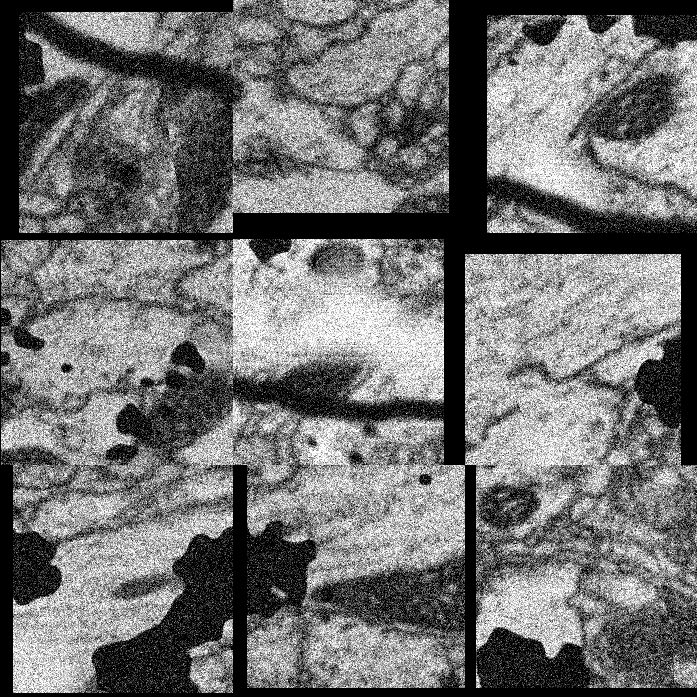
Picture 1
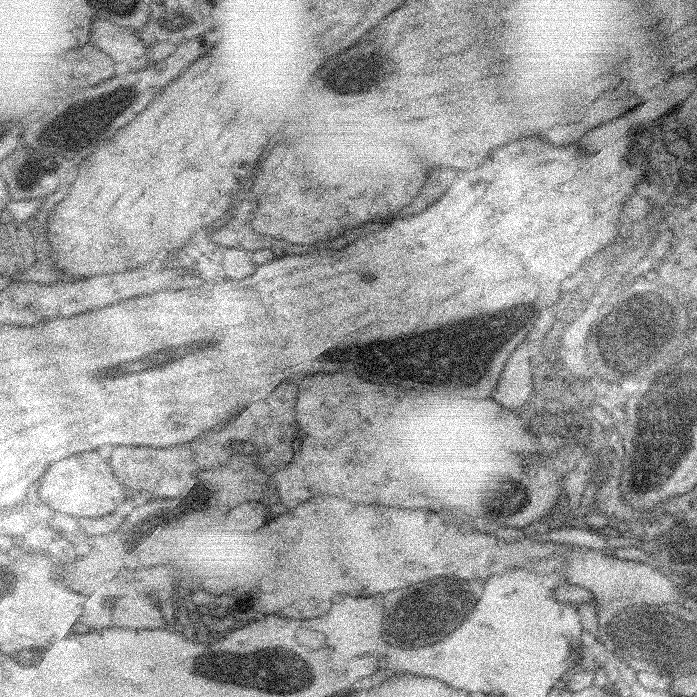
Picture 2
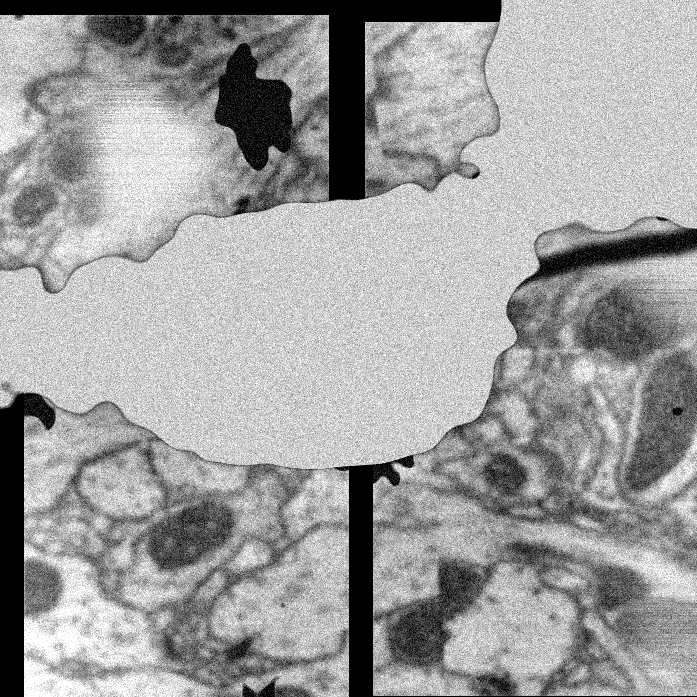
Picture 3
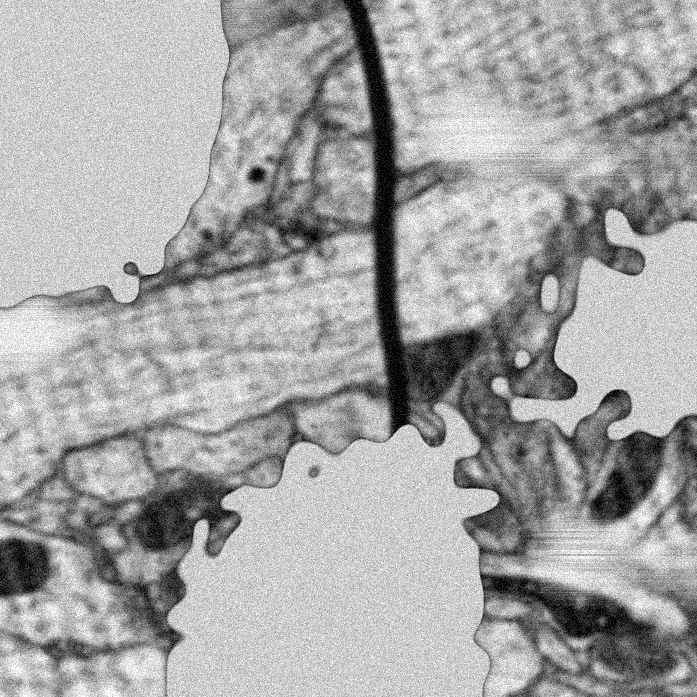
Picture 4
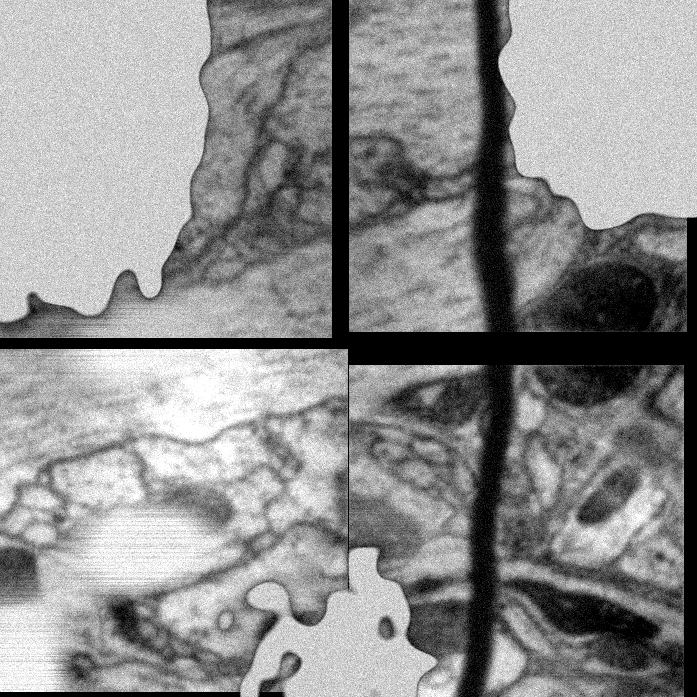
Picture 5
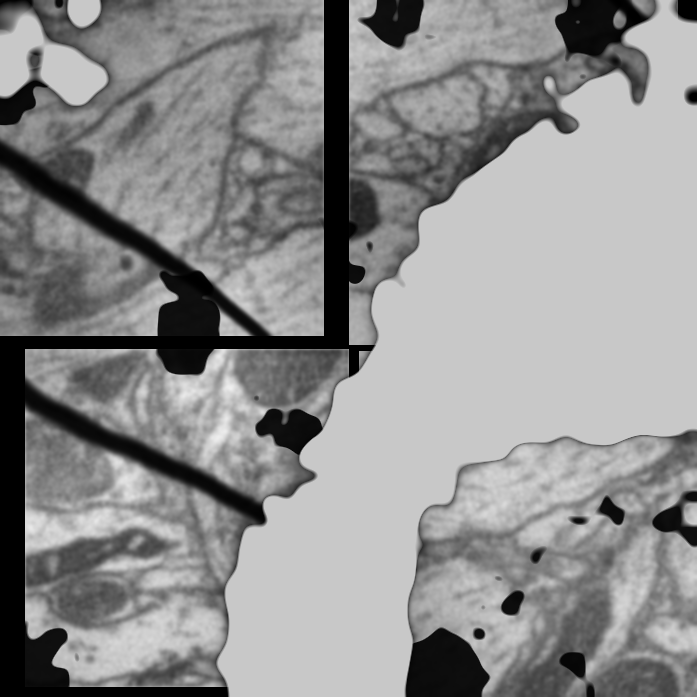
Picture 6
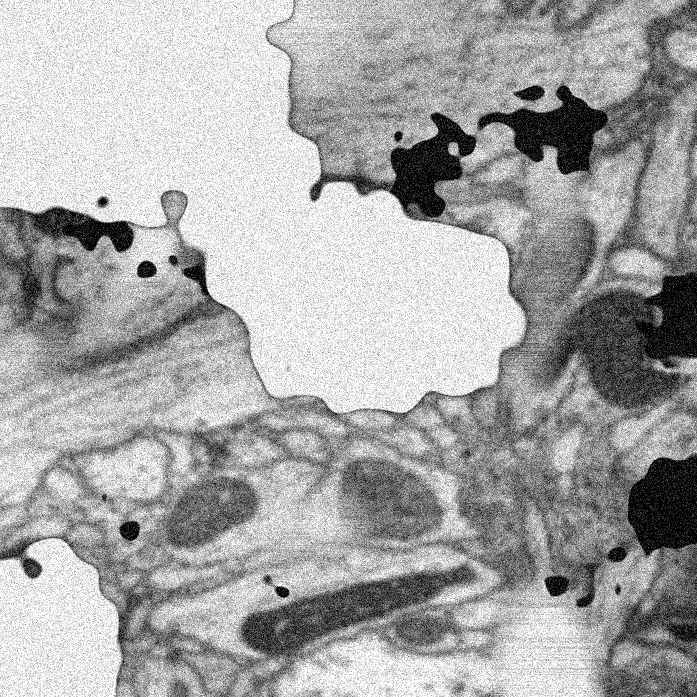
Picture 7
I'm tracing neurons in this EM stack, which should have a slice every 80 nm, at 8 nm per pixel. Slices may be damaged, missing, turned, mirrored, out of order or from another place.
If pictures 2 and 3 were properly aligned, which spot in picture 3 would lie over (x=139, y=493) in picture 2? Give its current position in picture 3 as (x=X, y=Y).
(x=175, y=493)

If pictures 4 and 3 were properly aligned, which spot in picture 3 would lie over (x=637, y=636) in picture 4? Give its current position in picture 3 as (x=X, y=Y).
(x=672, y=611)

